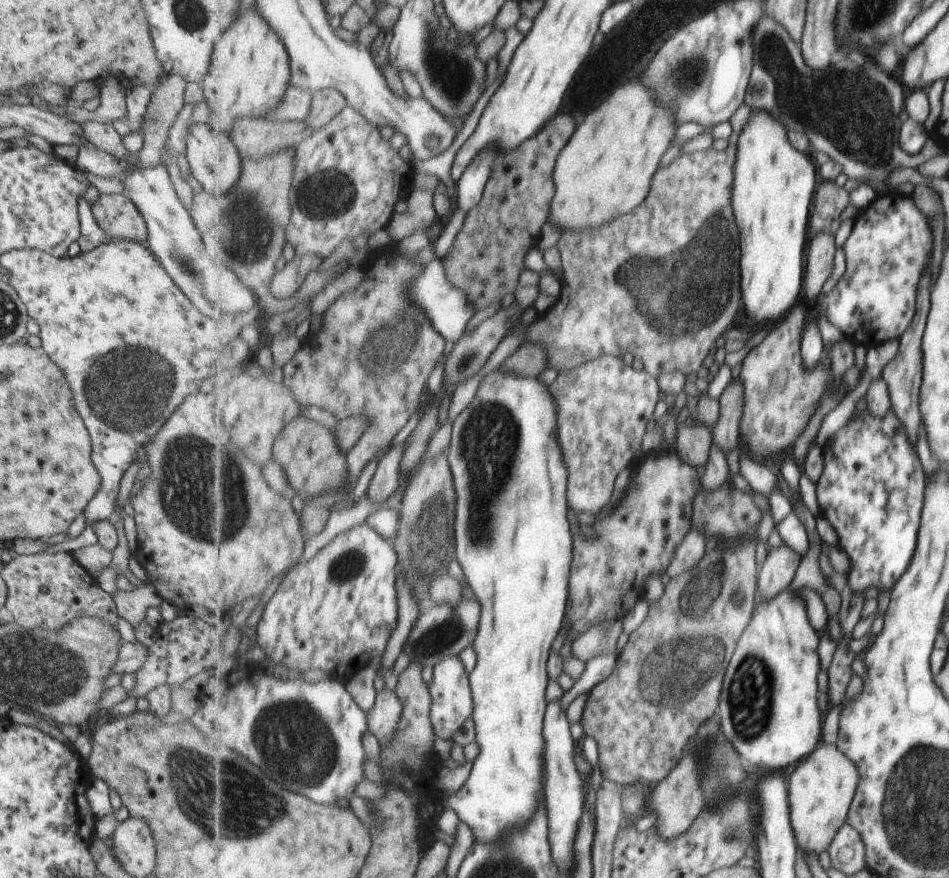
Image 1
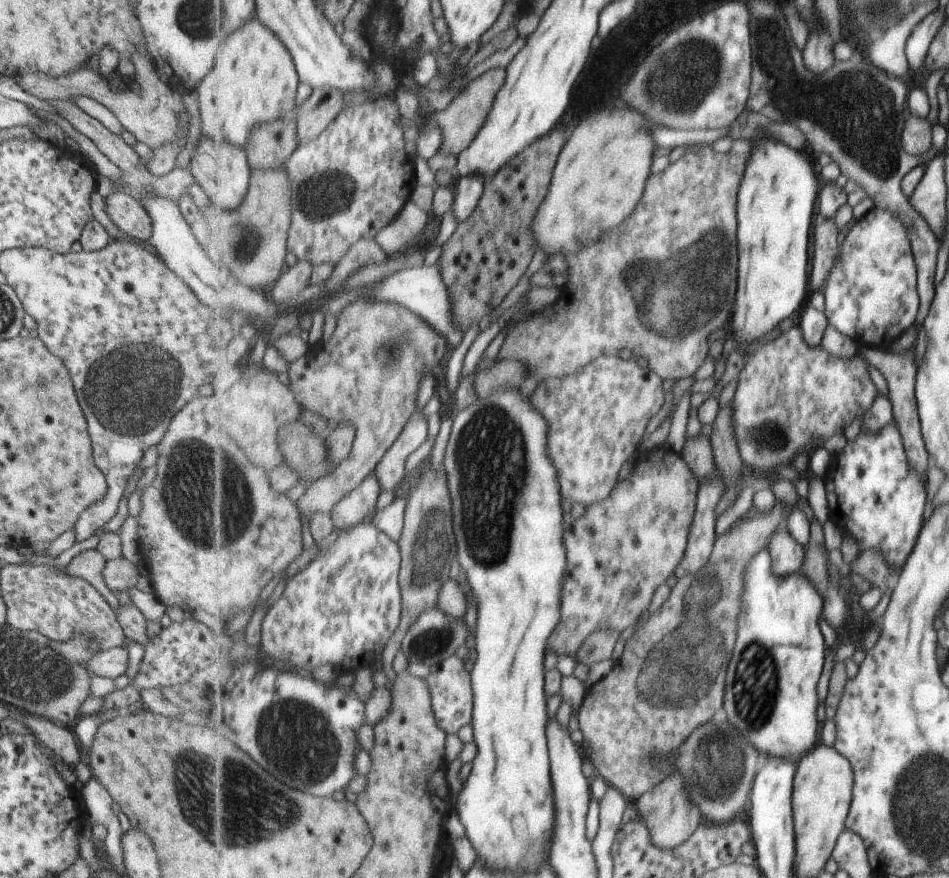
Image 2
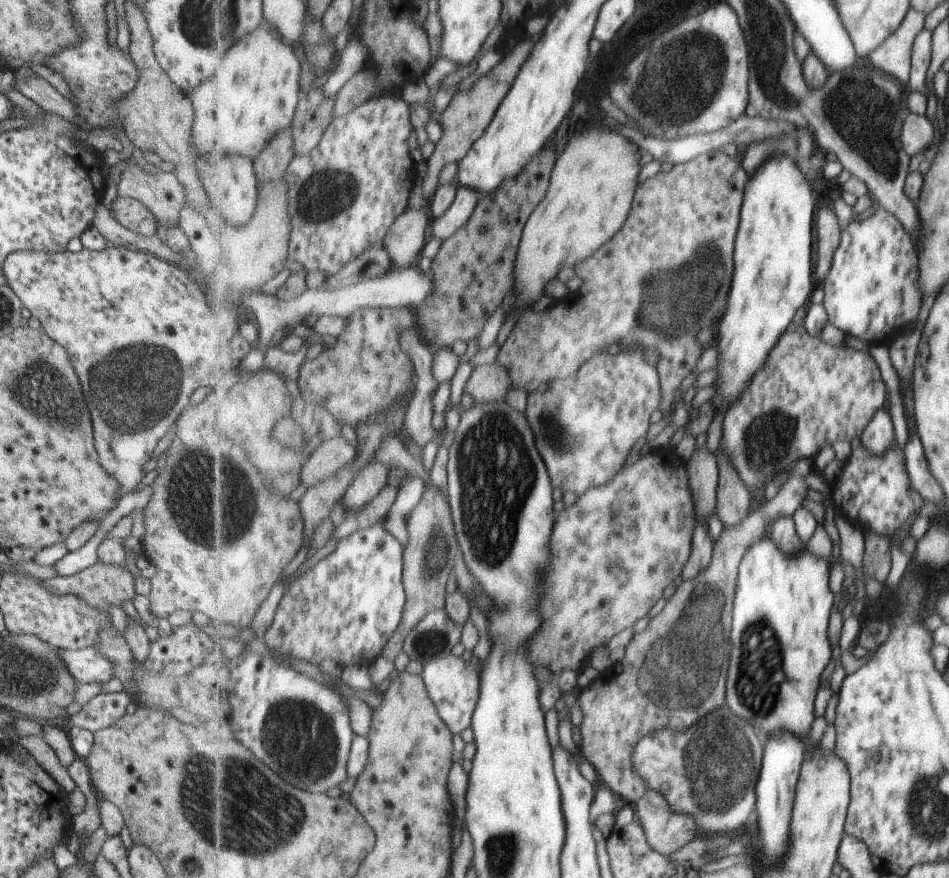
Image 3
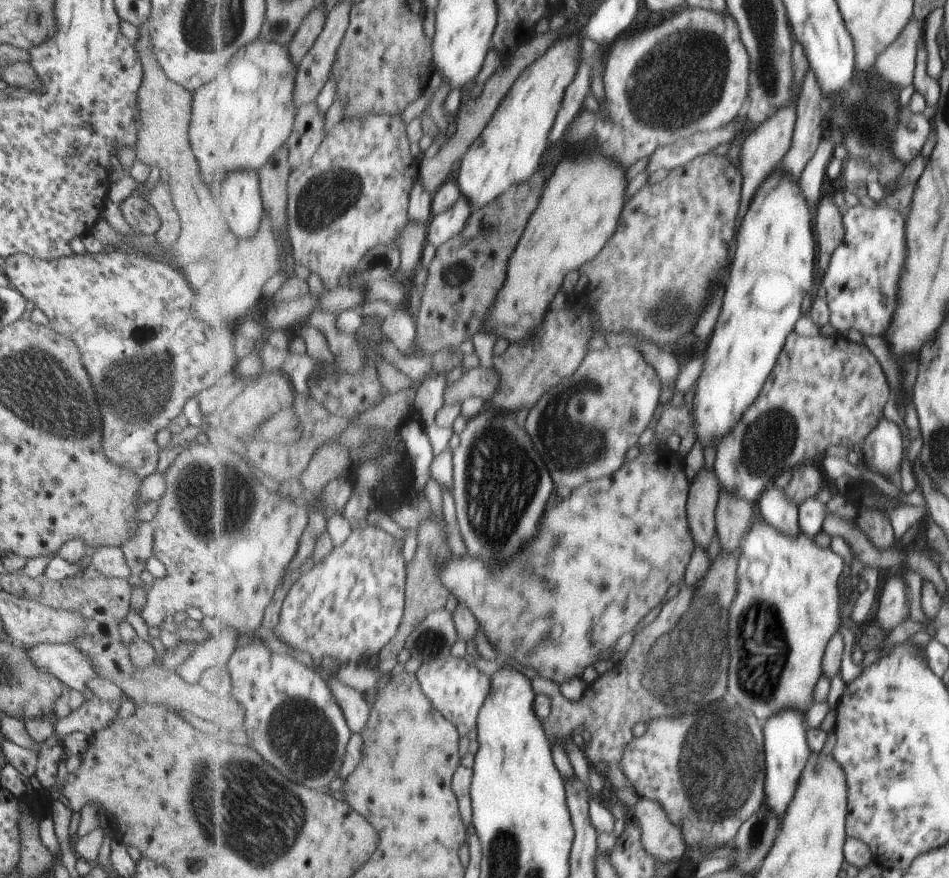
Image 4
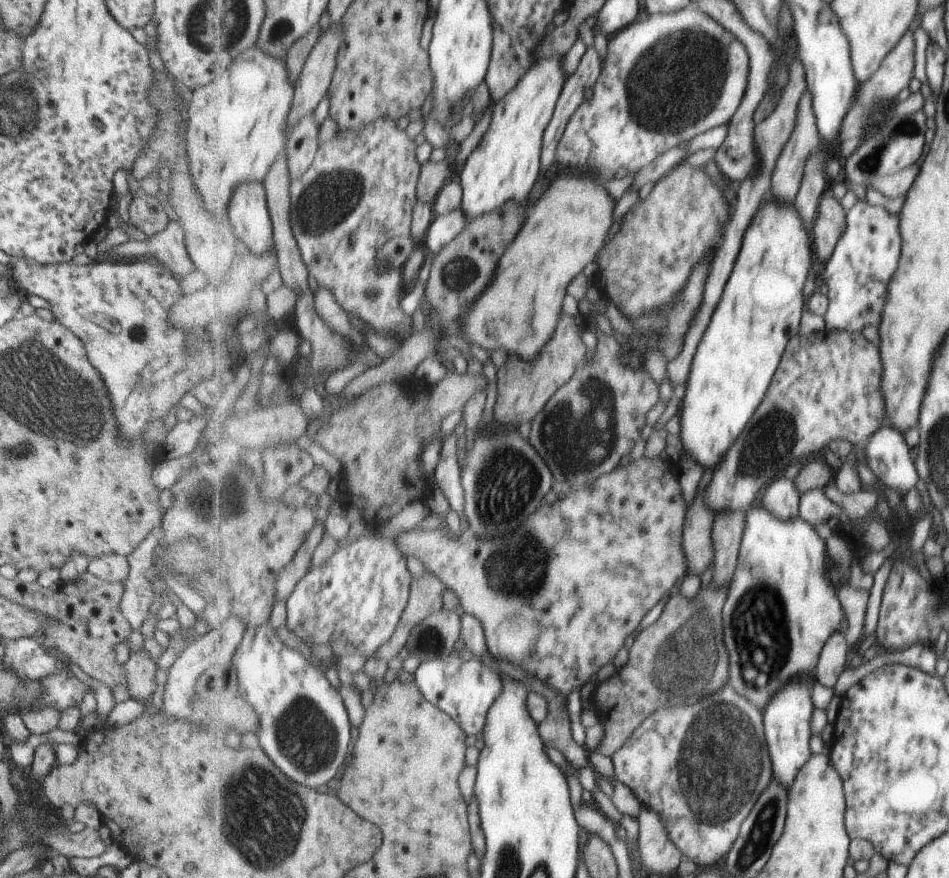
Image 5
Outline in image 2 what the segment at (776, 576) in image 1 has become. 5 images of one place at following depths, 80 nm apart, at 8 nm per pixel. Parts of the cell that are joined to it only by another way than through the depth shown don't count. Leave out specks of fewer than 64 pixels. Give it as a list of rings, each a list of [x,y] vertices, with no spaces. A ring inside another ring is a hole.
[[[782,525],[773,534],[768,550],[773,556],[773,572],[777,576],[785,578],[802,570],[807,548],[789,534],[786,525]]]

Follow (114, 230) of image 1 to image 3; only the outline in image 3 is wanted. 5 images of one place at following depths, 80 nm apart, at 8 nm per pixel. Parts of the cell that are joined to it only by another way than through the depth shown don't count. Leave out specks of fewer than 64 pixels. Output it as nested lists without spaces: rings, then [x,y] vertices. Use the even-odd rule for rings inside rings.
[[[116,197],[111,202],[110,216],[126,230],[143,236],[156,232],[157,222],[153,214],[137,200],[128,197]]]

